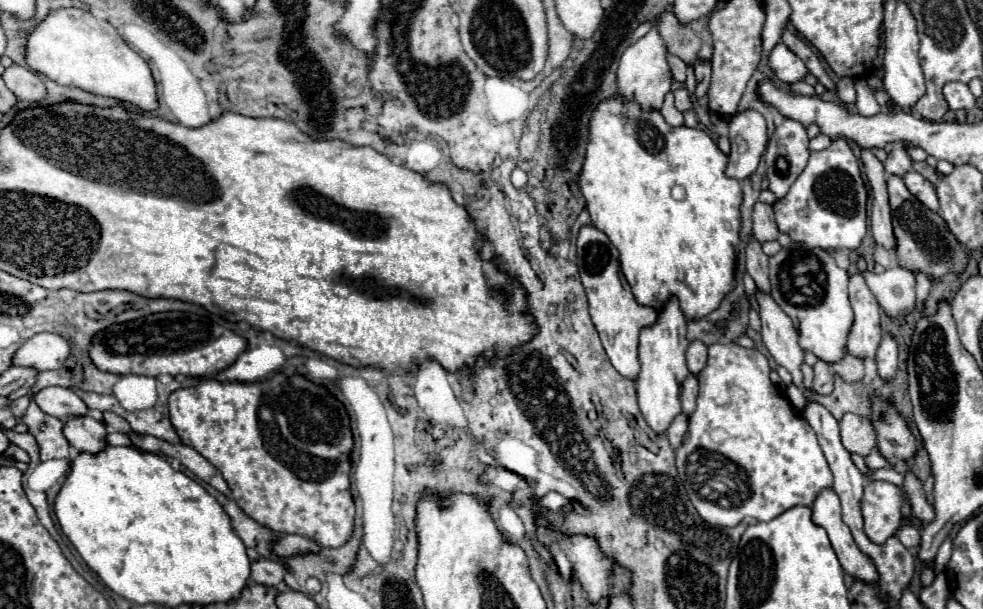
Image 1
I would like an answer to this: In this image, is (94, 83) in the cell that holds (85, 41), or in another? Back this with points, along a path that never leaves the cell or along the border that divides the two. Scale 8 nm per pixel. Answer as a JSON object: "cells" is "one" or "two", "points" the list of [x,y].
{"cells":"one","points":[[81,64]]}

